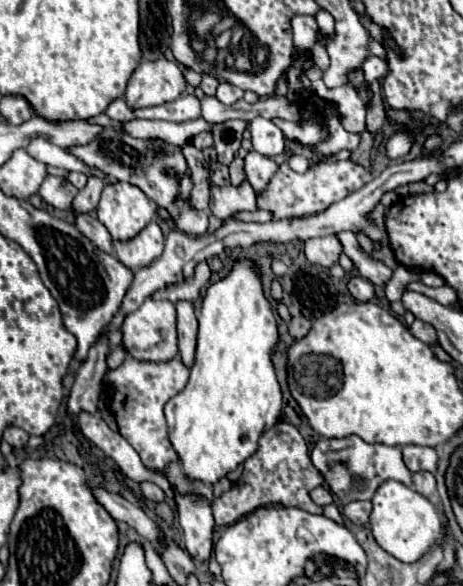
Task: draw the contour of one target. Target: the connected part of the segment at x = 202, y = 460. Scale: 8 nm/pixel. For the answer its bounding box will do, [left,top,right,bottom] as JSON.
[165,262,281,484]

